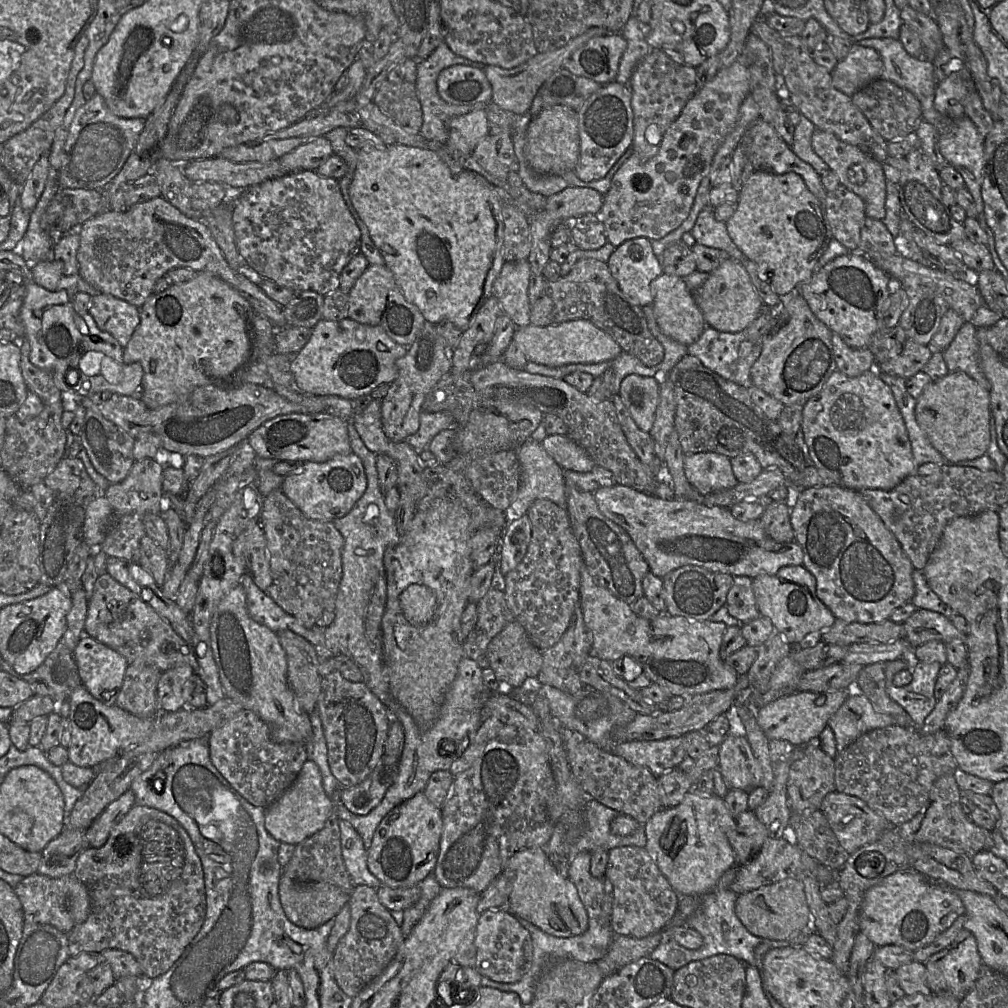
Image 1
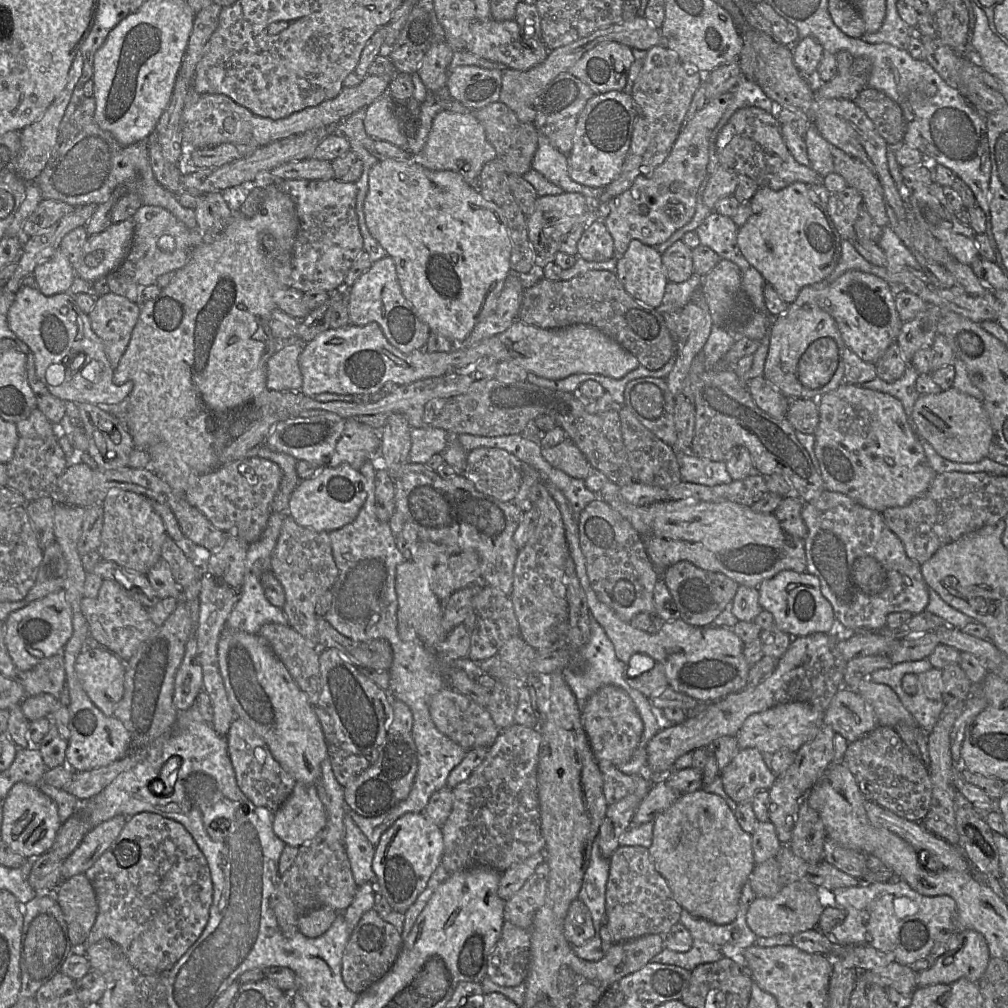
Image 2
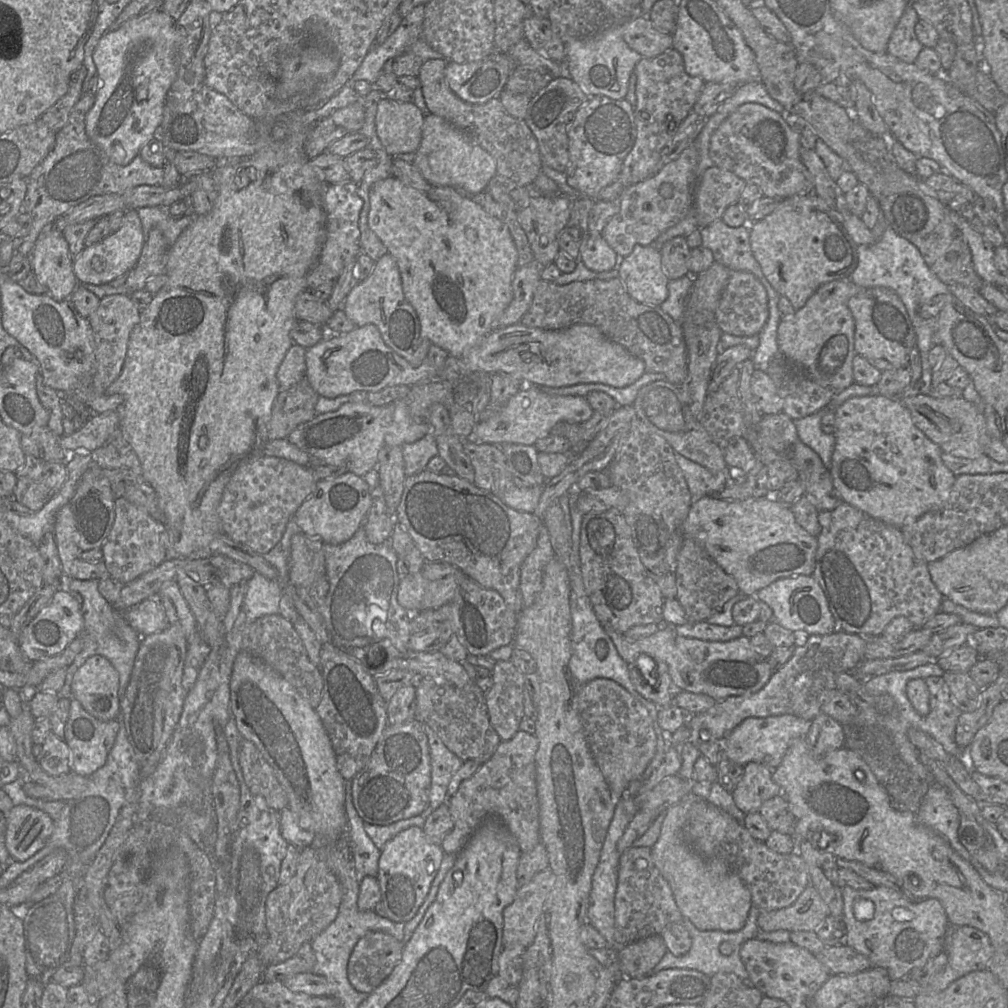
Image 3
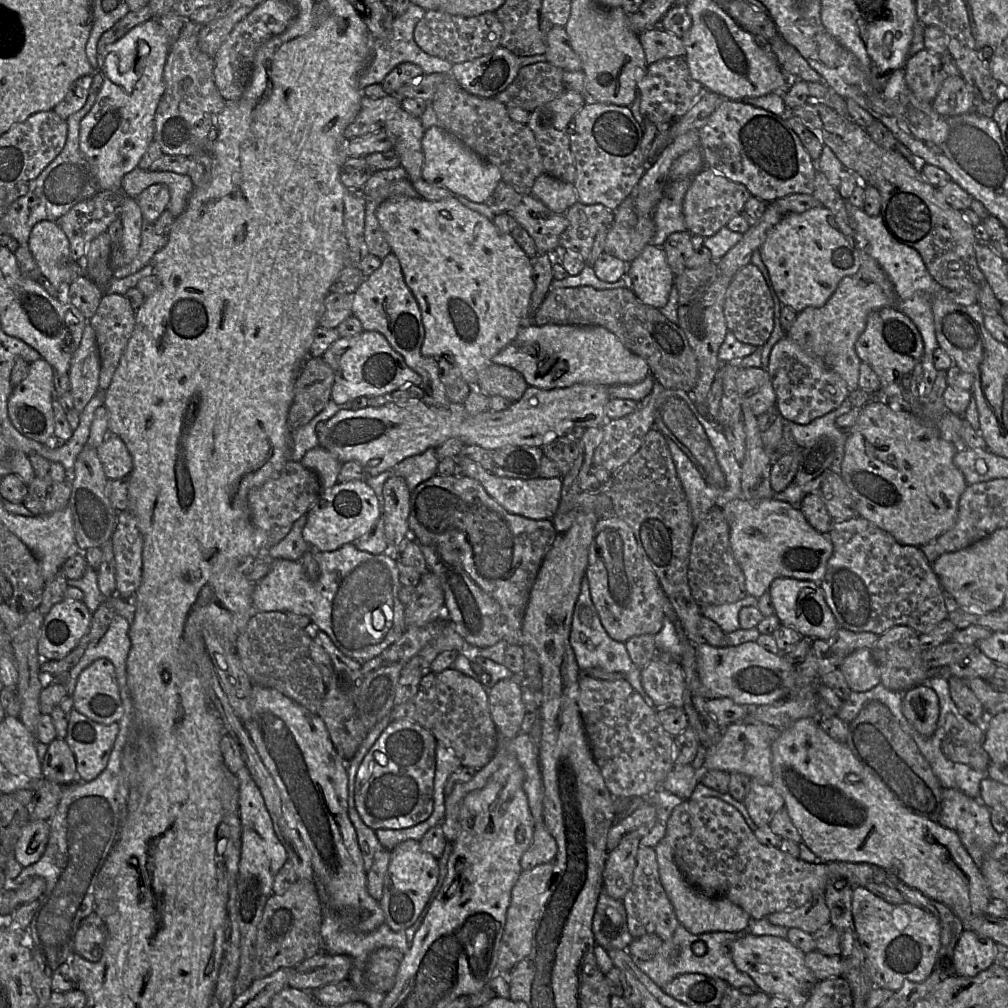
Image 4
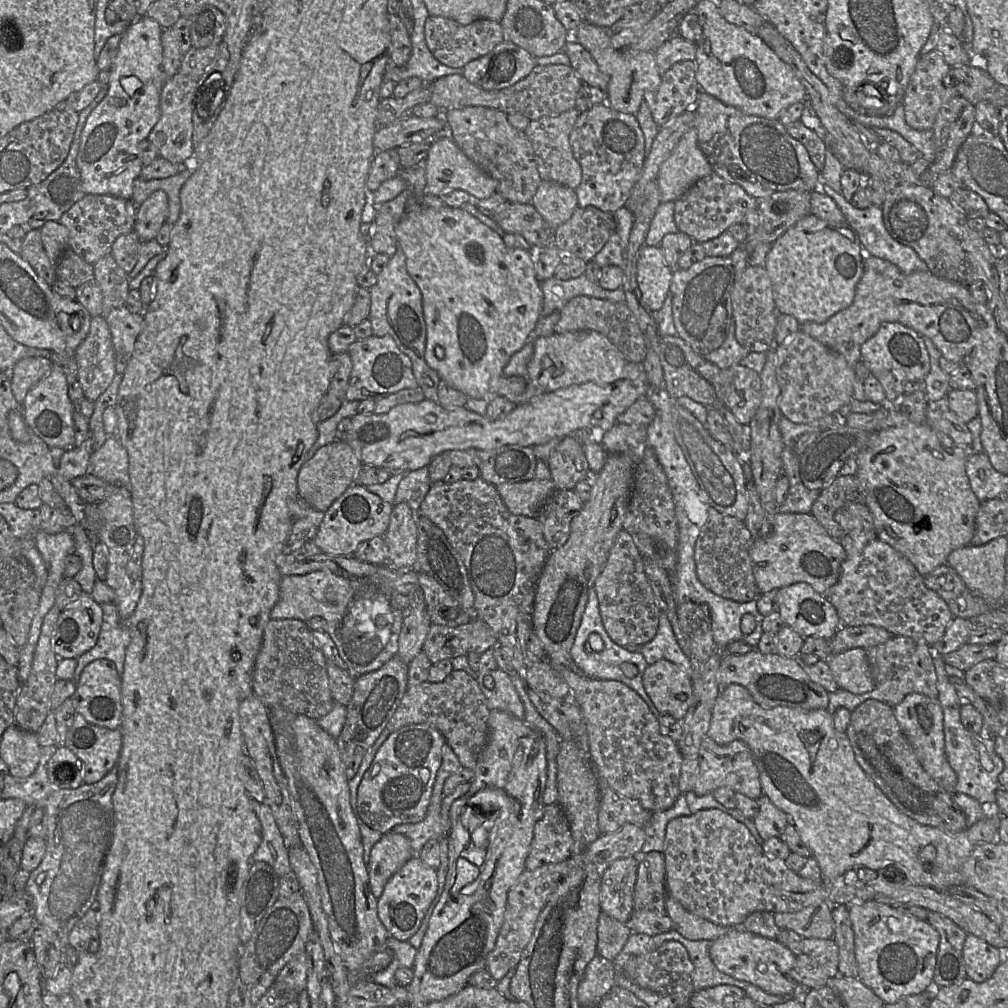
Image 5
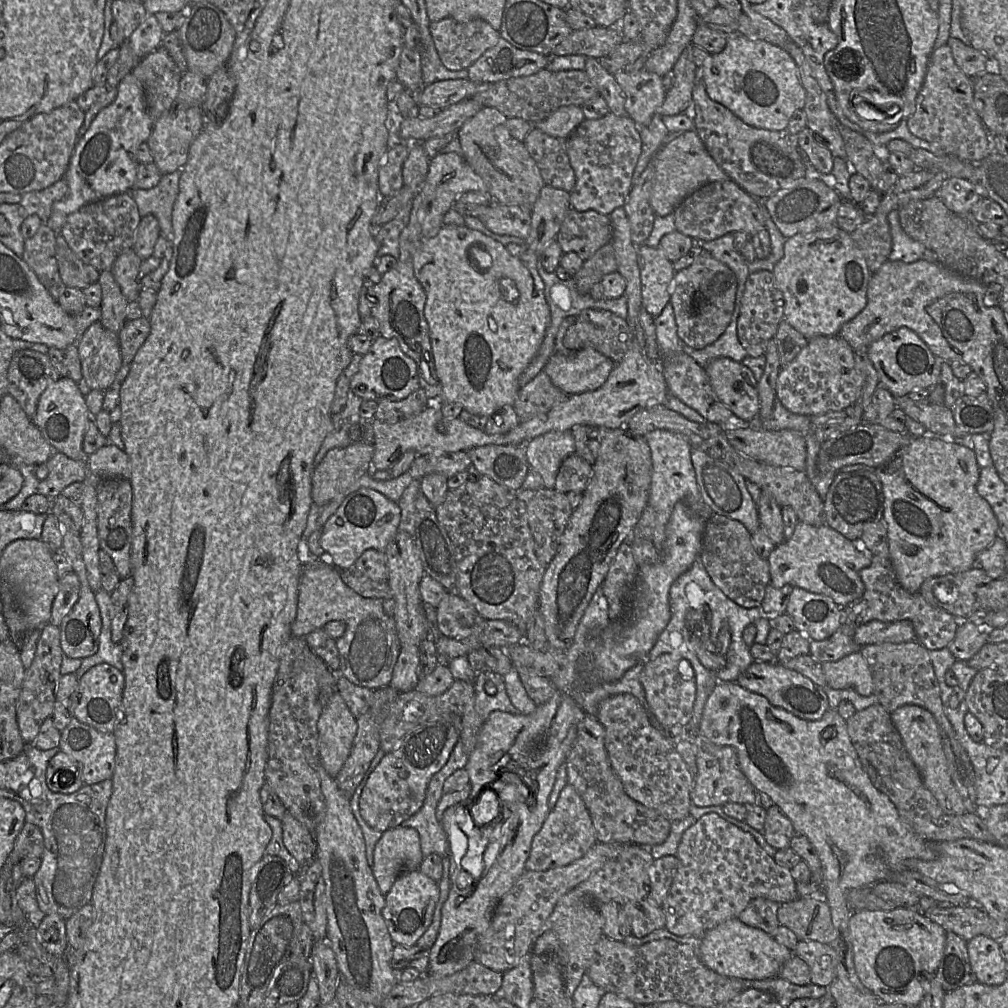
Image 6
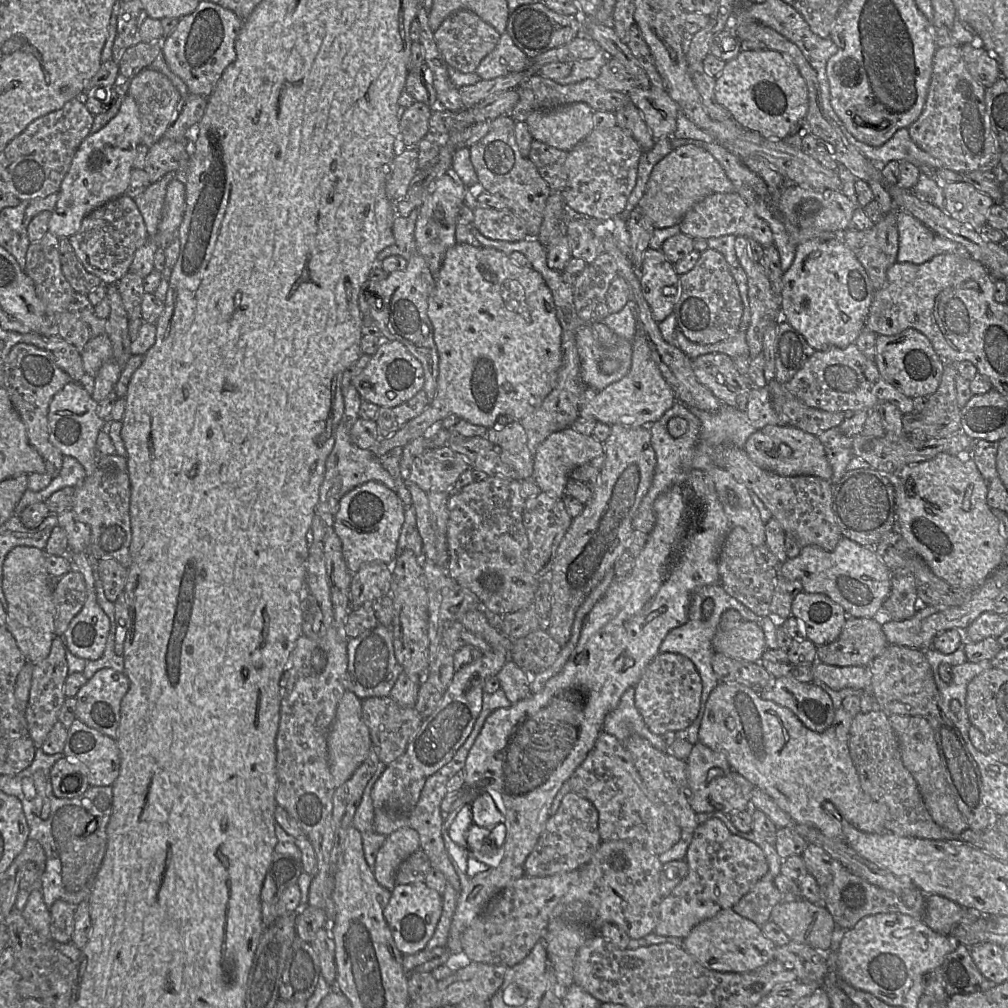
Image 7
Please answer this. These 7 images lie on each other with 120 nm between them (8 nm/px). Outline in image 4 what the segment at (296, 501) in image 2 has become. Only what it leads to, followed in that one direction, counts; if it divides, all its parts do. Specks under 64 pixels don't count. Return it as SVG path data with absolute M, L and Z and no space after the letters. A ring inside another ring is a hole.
M353 480L346 483L337 483L328 489L323 489L318 500L307 512L303 538L314 550L335 551L346 544L354 543L369 532L381 515L382 502L380 504L375 492L365 481Z

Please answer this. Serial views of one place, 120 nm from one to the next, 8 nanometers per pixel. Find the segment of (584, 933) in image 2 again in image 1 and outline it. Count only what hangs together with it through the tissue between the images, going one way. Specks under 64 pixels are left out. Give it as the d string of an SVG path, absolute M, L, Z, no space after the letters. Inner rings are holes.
M543 848L515 853L506 862L502 875L511 883L507 910L515 917L527 920L543 932L559 938L577 936L587 930L587 911L576 887L551 863Z

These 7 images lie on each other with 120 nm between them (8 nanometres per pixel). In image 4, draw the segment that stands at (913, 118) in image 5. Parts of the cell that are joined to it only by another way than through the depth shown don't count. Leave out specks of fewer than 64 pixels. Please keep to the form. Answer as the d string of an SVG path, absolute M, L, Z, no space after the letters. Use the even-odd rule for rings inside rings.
M927 49L919 51L906 61L906 84L921 101L933 102L946 78L940 55Z

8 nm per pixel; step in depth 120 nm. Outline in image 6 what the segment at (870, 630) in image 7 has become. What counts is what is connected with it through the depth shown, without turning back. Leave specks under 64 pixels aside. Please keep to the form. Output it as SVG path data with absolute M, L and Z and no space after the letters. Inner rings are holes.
M844 622L829 638L822 641L810 640L809 654L820 663L825 663L859 652L862 646L854 641L854 633L858 625Z

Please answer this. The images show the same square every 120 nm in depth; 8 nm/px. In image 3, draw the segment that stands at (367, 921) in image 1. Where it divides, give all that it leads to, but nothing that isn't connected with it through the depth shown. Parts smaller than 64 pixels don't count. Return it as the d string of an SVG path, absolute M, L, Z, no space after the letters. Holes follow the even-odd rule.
M367 932L357 941L348 960L350 984L358 992L372 992L399 963L403 948L402 941L387 933Z

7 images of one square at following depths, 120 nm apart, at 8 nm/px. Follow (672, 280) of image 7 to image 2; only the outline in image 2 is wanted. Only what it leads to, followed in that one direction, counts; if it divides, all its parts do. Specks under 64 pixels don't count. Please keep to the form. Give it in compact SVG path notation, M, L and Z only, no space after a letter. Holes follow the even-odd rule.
M634 239L617 261L616 275L626 292L653 308L662 305L668 278L656 247Z

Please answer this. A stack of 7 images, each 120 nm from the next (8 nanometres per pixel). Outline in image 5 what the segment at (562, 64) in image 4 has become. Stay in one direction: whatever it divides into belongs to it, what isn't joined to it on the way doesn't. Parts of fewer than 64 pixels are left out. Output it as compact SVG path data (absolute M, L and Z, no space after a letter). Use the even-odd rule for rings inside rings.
M571 37L563 51L567 54L572 67L583 83L599 88L604 93L608 90L609 76L600 71L589 51Z

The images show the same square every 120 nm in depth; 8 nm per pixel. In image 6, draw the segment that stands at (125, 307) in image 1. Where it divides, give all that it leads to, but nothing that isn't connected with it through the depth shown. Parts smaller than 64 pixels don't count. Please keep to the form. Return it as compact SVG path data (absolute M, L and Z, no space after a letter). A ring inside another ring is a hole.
M144 316L127 320L118 333L122 364L130 365L151 330L150 321Z

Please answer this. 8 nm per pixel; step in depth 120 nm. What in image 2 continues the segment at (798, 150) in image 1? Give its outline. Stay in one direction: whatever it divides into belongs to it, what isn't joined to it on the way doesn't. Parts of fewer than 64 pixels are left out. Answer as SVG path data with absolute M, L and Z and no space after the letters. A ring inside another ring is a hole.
M814 125L807 129L803 139L806 144L810 167L814 169L821 178L834 172L831 152L833 145L819 133Z

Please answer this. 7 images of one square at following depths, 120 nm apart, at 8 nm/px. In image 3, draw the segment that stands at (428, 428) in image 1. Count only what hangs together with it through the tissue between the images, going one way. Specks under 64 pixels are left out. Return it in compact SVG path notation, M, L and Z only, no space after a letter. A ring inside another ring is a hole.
M429 432L414 443L404 444L402 451L406 476L416 475L426 470L429 460L438 455L438 446L433 432Z

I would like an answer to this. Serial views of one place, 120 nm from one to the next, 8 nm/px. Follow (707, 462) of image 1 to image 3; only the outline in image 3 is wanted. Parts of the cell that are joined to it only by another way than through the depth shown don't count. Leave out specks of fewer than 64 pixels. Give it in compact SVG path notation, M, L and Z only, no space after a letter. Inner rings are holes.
M675 452L675 459L680 467L692 496L692 503L705 496L714 496L731 479L728 475L716 475L700 464Z

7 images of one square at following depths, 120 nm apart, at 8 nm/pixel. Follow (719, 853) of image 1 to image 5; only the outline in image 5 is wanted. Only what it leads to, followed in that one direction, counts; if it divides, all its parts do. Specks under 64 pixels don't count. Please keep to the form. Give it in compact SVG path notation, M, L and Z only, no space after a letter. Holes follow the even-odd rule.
M667 893L666 914L674 922L675 929L690 940L712 940L726 934L731 927L717 925L686 910Z

